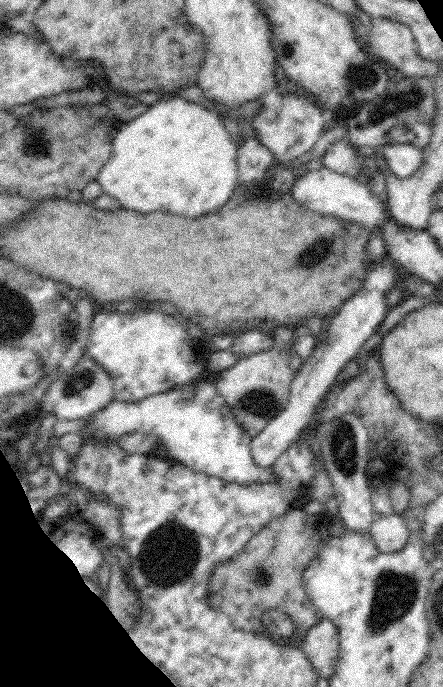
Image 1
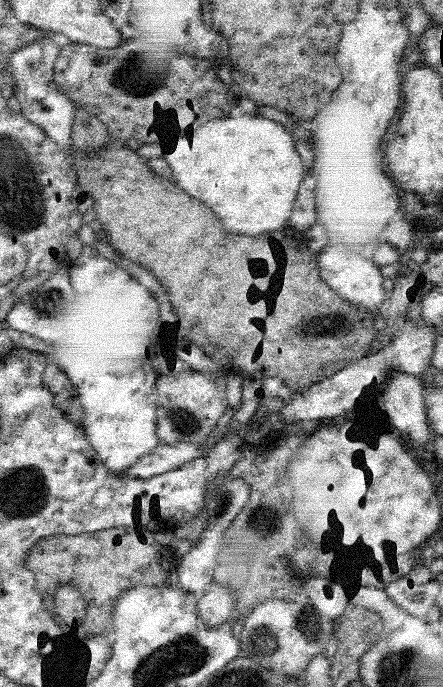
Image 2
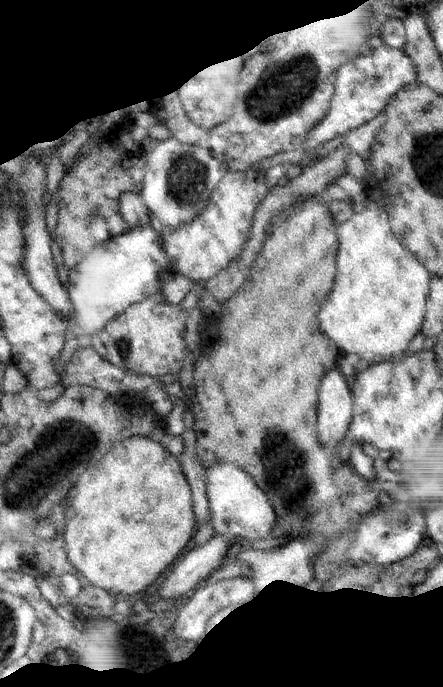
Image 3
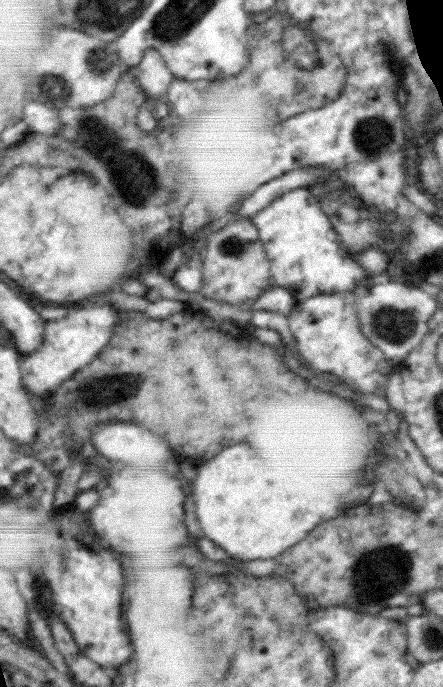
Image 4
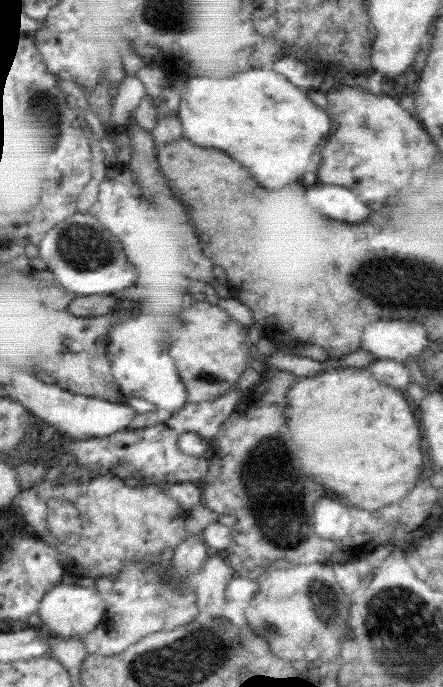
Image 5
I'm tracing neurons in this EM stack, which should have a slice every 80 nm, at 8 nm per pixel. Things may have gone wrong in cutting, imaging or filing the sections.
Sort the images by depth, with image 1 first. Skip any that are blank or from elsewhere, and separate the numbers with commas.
1, 2, 4, 3, 5

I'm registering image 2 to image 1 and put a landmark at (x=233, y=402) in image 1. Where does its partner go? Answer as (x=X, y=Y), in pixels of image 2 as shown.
(x=159, y=403)

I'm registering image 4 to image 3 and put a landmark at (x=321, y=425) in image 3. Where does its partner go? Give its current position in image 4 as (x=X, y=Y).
(x=131, y=434)

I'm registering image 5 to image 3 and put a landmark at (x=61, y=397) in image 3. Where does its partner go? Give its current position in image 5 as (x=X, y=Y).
(x=222, y=452)

